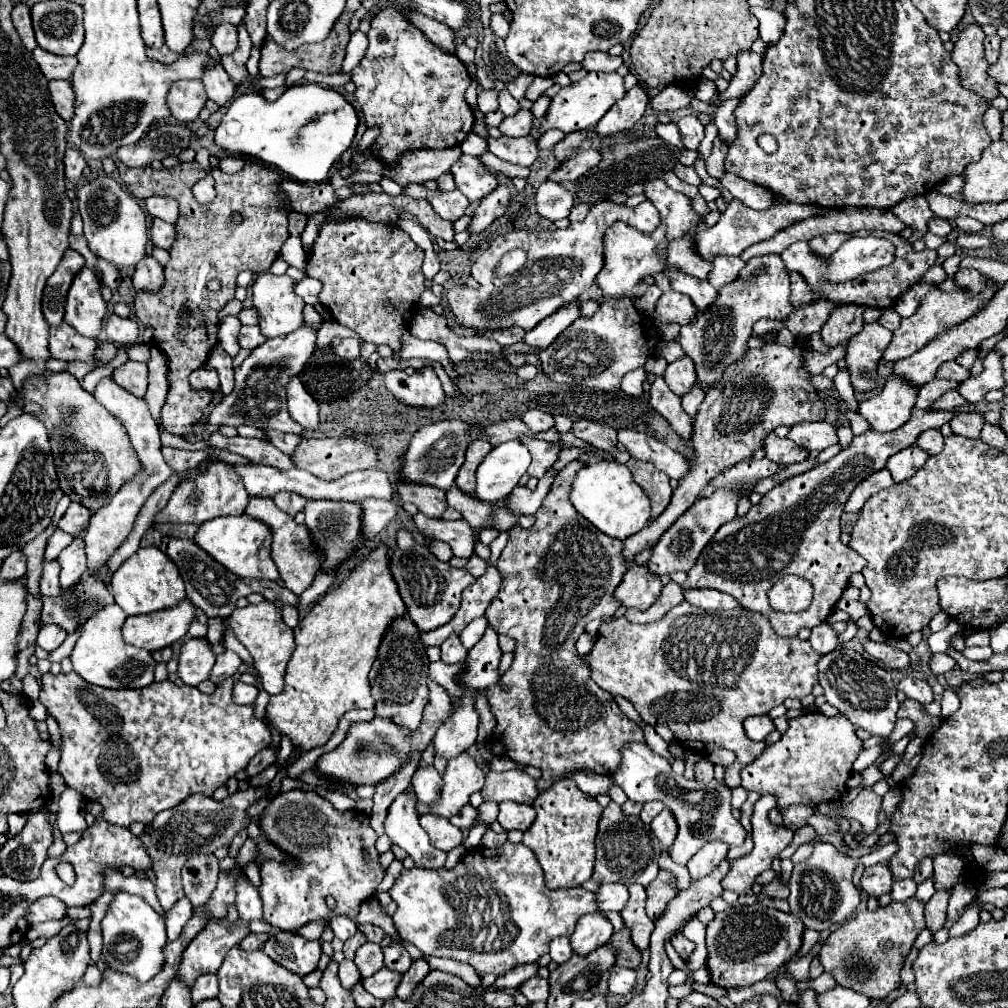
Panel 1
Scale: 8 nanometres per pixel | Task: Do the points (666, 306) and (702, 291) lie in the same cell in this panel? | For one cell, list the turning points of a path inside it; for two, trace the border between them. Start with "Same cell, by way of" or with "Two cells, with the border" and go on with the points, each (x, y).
Two cells, with the border (672, 290), (678, 291), (679, 293), (684, 293), (685, 295), (687, 295), (687, 297), (690, 297), (691, 301), (695, 302), (698, 312)

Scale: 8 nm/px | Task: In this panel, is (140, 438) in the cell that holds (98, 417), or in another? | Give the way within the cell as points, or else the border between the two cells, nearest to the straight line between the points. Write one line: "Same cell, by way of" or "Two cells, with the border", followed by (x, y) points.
Two cells, with the border (92, 393), (95, 399), (109, 413), (112, 413), (123, 423), (131, 445), (137, 452), (141, 464), (141, 470), (115, 493), (111, 501), (101, 508)

